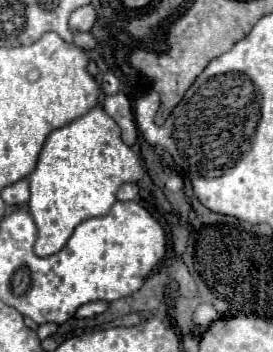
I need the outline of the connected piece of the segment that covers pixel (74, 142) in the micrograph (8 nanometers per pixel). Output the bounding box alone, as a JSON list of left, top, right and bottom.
[29,106,143,256]

